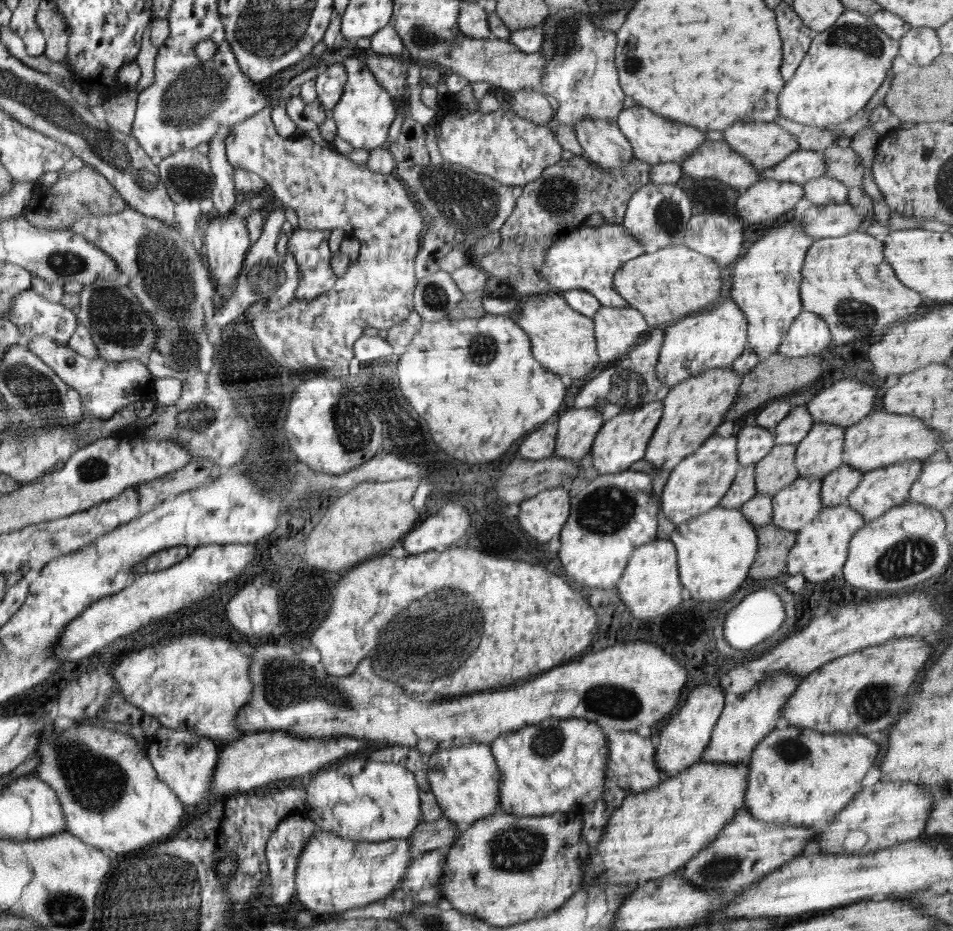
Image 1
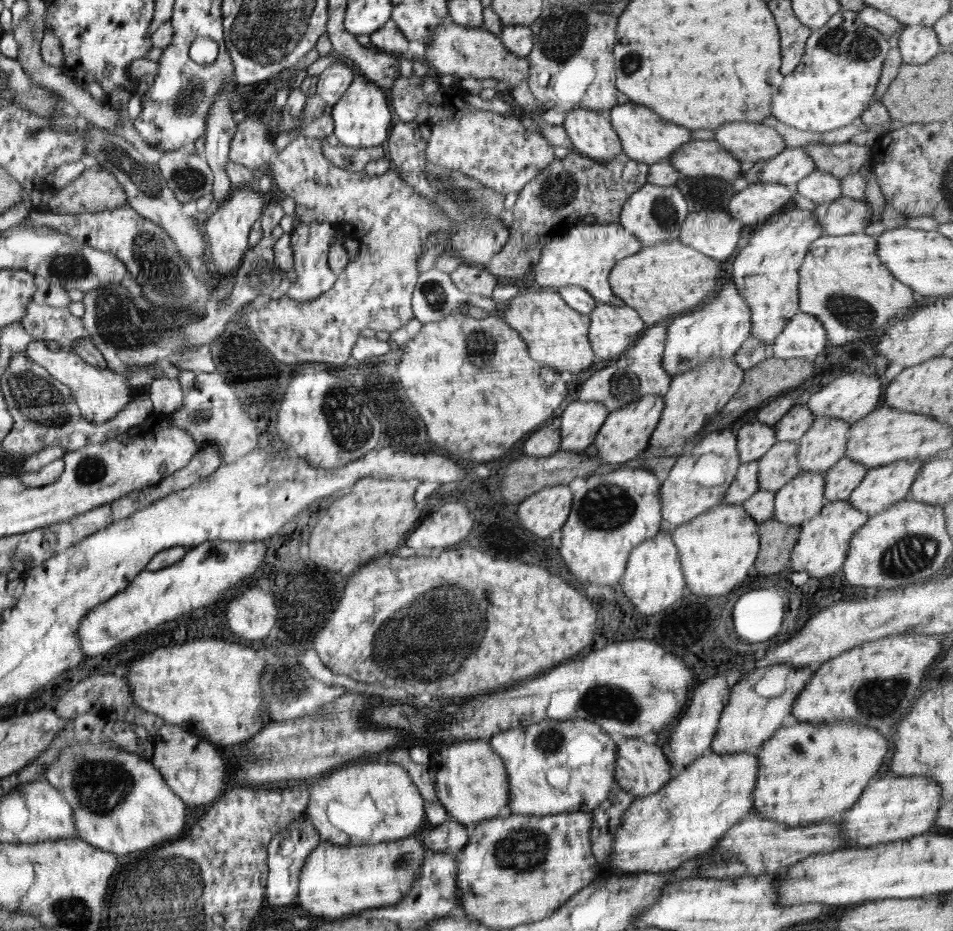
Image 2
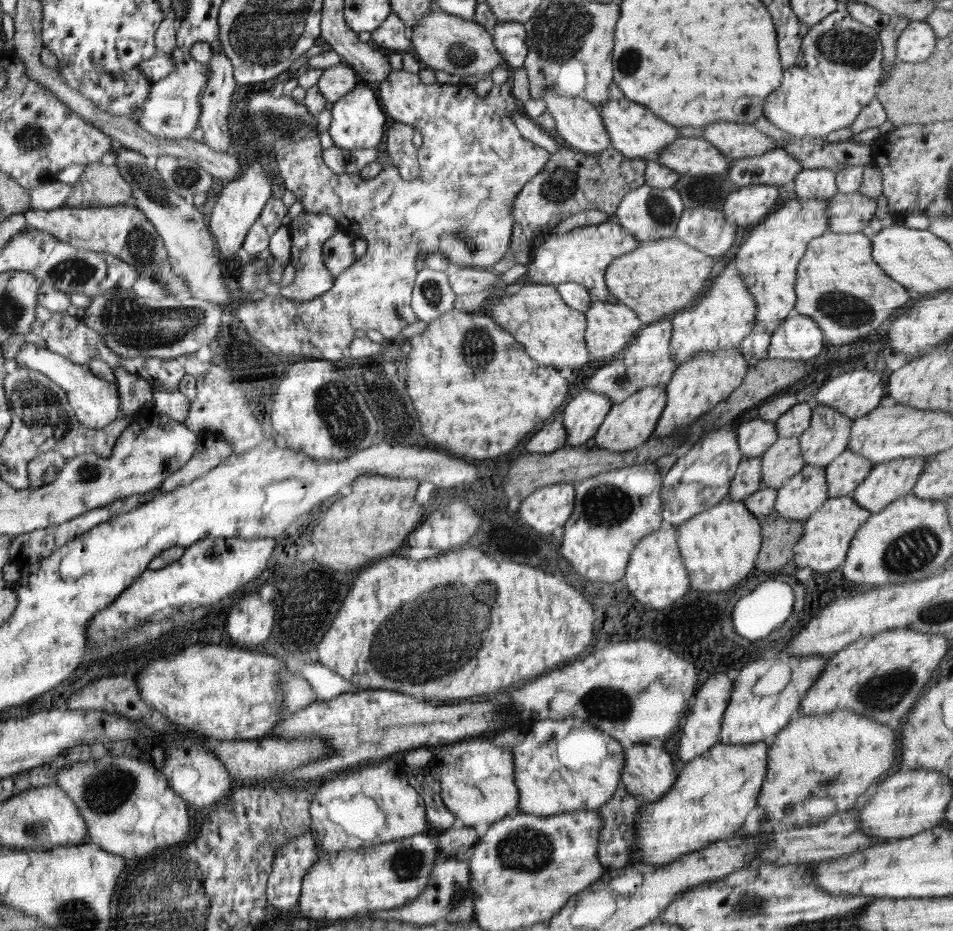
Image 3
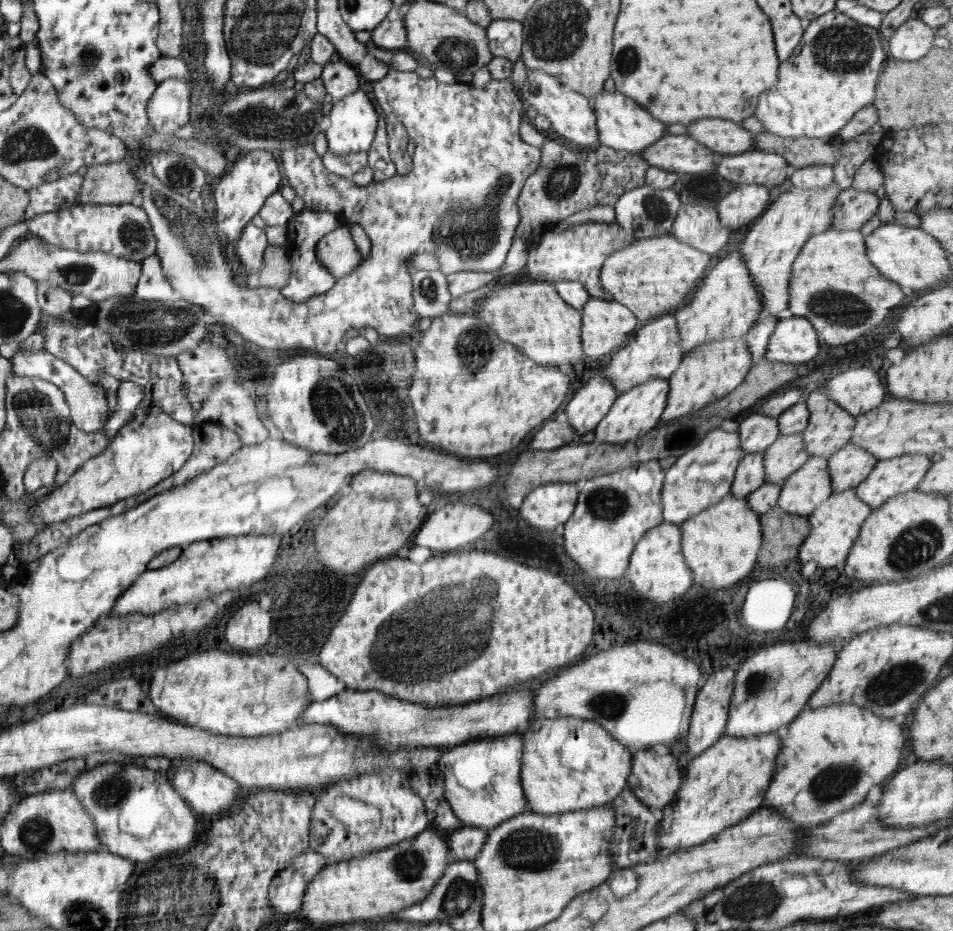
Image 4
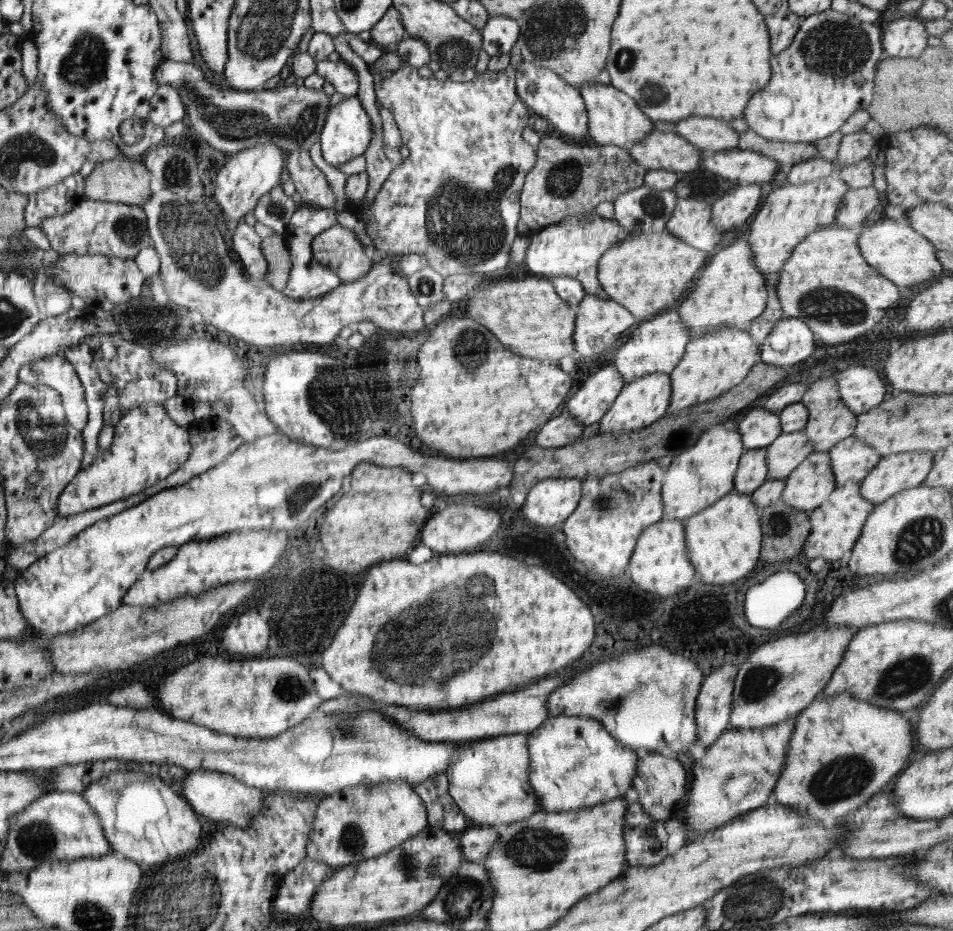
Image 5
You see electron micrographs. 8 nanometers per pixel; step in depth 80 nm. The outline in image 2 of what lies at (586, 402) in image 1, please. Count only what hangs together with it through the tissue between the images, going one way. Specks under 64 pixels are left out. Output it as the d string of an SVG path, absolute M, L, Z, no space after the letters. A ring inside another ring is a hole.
M649 326L625 353L622 353L611 366L596 371L581 385L579 399L581 401L601 402L609 412L614 412L628 405L637 397L644 395L664 396L669 389L671 376L663 368L662 359L667 339L666 326Z

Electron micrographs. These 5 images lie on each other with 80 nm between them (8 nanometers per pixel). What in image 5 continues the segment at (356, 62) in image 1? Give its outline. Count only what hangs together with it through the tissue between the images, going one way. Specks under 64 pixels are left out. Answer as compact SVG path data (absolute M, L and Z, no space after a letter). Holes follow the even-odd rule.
M357 95L346 97L327 113L326 122L321 130L317 146L321 148L322 158L332 168L337 168L337 166L348 162L351 158L365 154L371 142L371 132L371 118L364 111L364 107L362 107Z

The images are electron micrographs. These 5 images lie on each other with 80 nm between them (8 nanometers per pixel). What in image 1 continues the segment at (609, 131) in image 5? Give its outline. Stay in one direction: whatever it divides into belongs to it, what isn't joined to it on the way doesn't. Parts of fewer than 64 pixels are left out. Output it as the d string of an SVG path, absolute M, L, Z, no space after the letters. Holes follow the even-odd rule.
M635 105L624 108L616 120L620 132L630 141L633 155L649 165L664 164L667 162L678 163L690 156L704 141L706 131L680 122L666 120L649 109Z

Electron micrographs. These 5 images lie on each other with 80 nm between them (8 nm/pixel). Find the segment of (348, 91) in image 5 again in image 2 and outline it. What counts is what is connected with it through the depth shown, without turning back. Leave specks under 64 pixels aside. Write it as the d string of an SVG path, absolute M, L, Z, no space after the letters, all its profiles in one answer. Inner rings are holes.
M345 60L334 63L319 74L316 94L325 100L325 105L336 105L352 84L354 73L354 67Z

